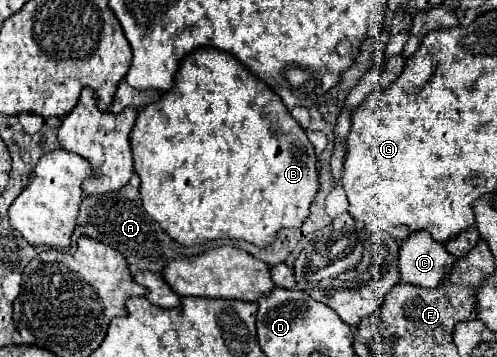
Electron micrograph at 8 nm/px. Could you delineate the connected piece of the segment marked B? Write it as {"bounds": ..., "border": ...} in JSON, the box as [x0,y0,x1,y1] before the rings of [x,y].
{"bounds":[131,48,319,246],"border":[[[201,48],[181,62],[175,86],[139,112],[131,148],[141,178],[143,208],[181,246],[217,238],[269,246],[281,228],[303,226],[319,190],[317,156],[305,130],[265,82],[223,50]]]}

